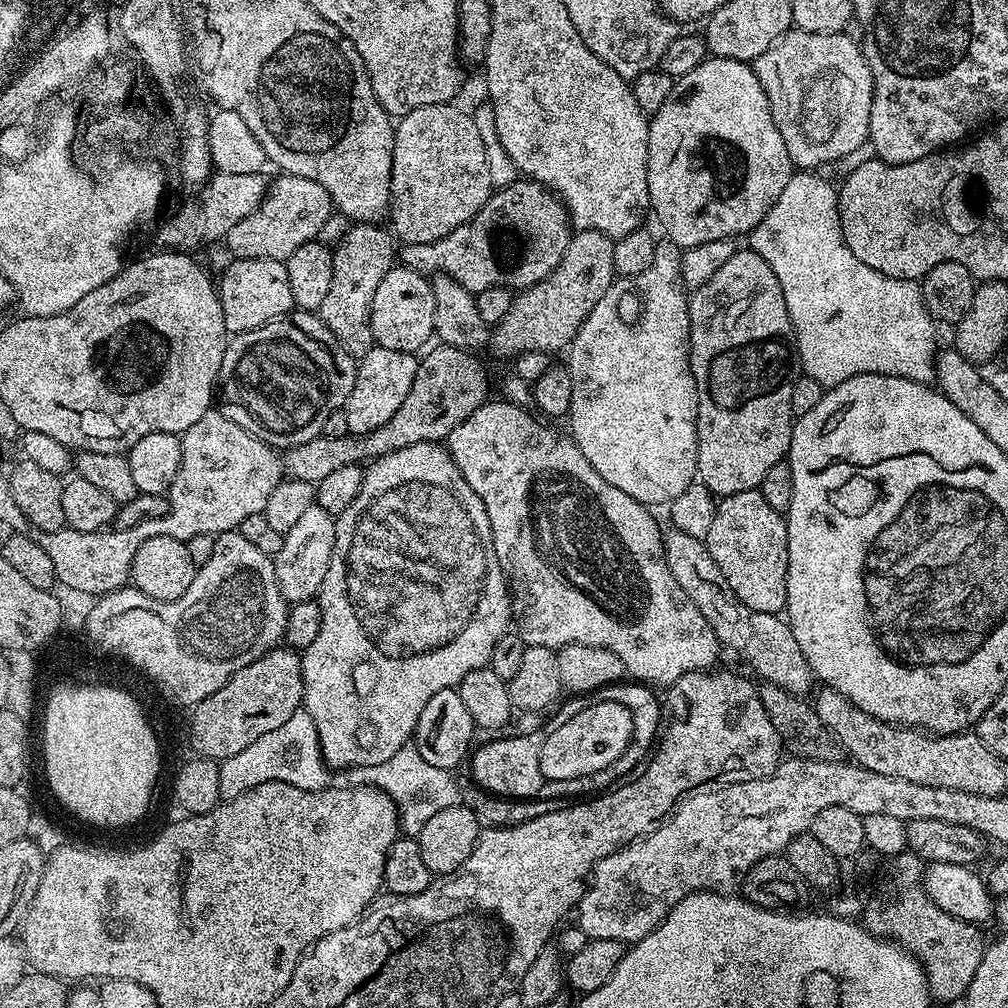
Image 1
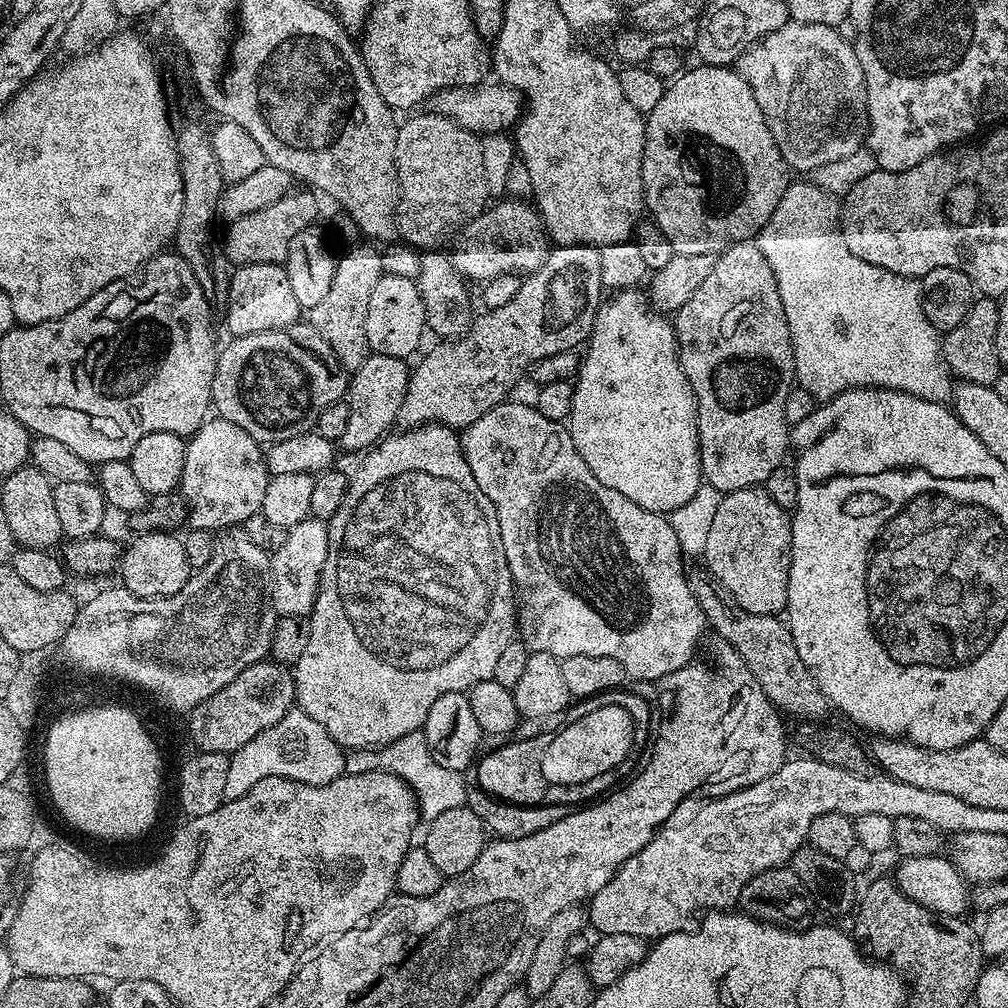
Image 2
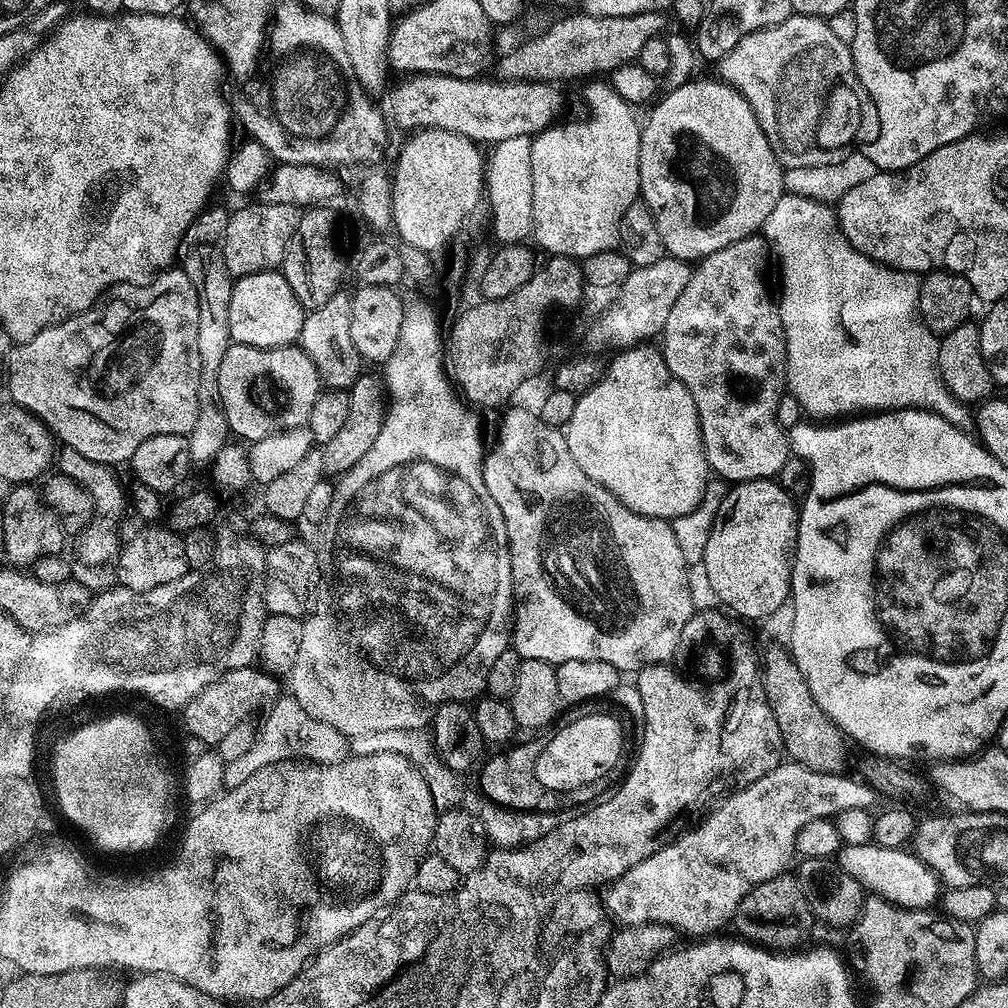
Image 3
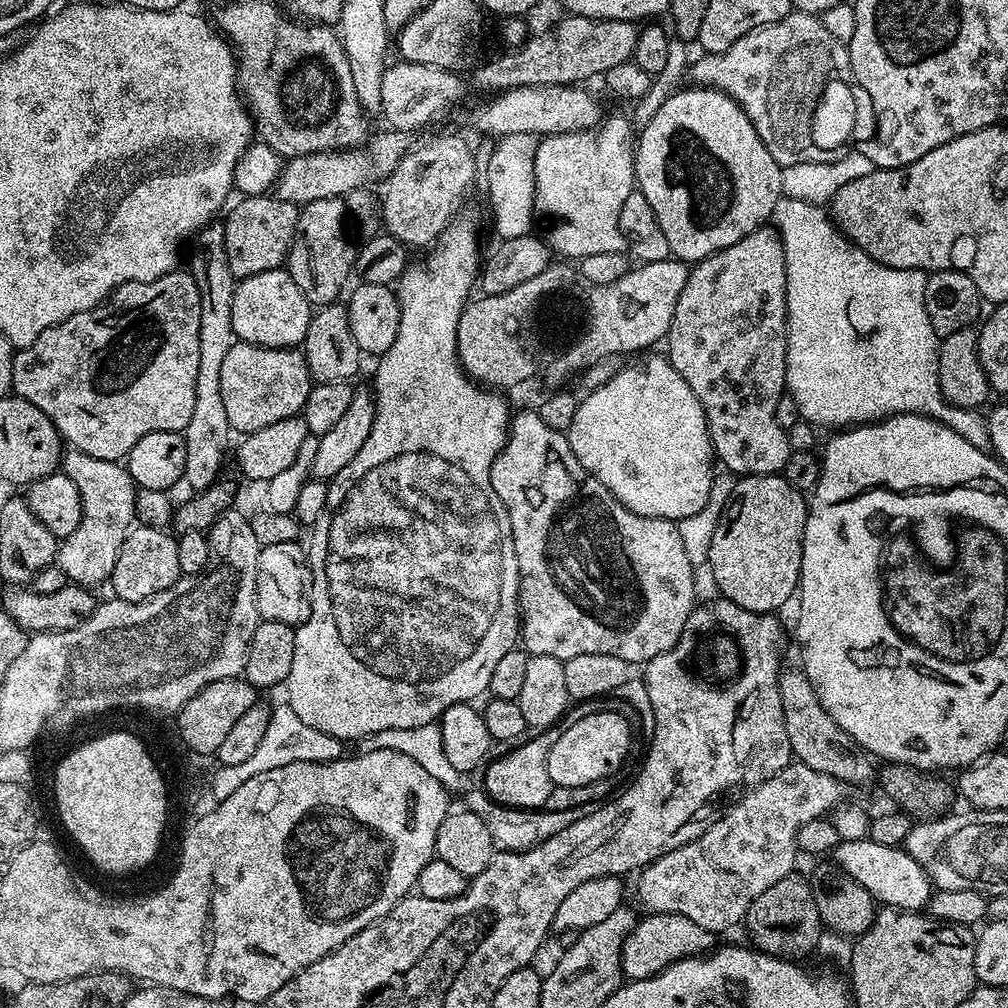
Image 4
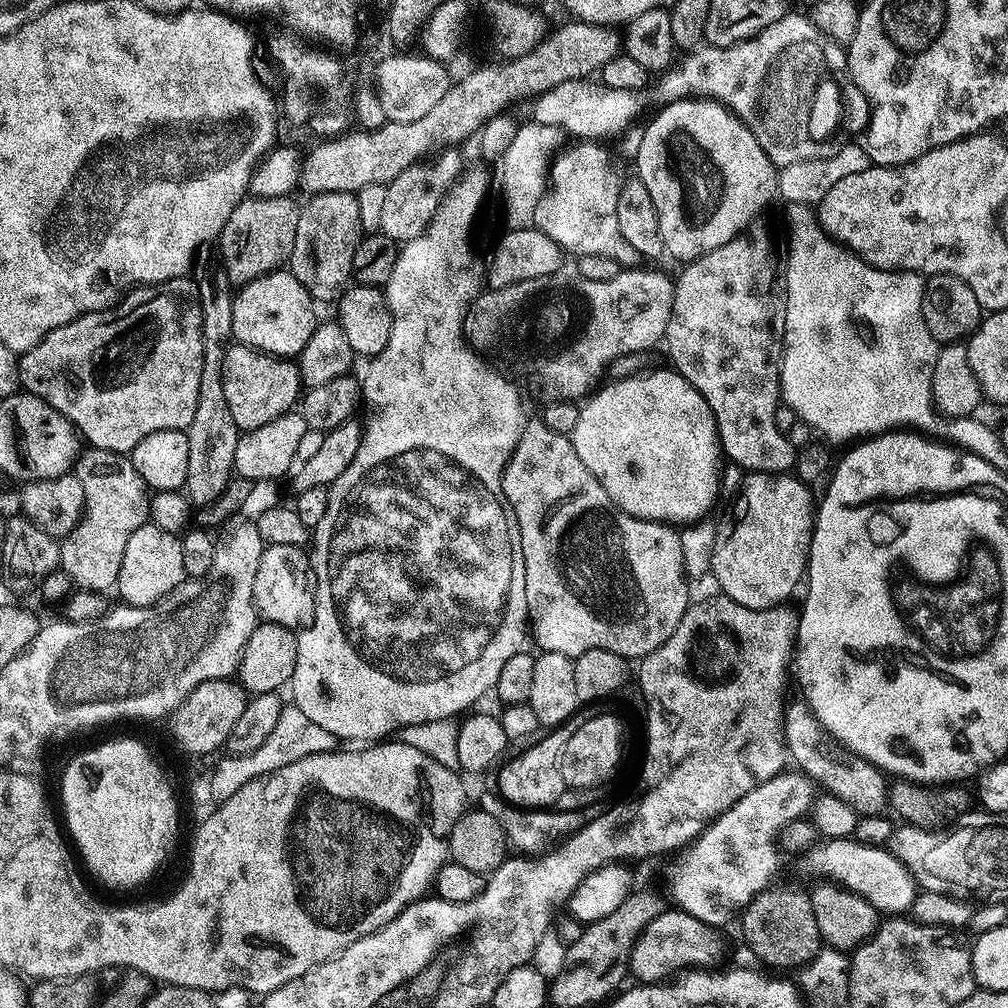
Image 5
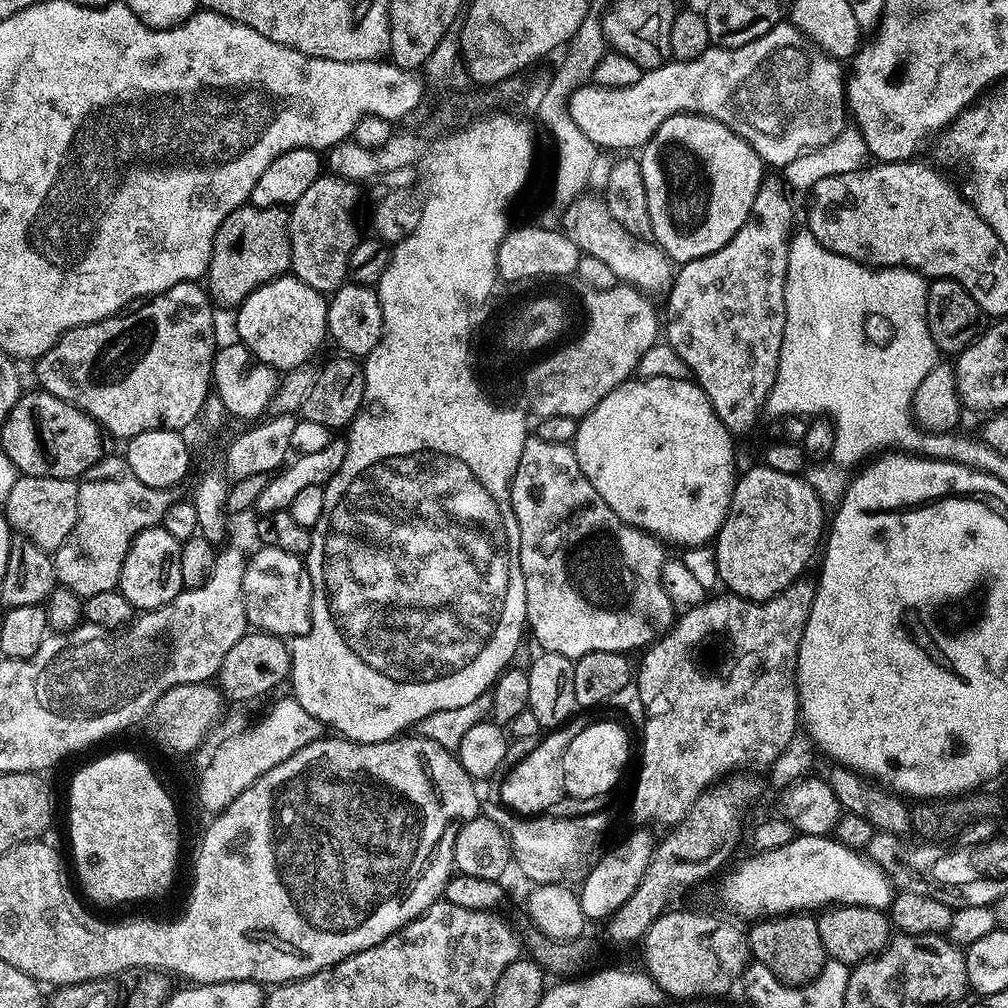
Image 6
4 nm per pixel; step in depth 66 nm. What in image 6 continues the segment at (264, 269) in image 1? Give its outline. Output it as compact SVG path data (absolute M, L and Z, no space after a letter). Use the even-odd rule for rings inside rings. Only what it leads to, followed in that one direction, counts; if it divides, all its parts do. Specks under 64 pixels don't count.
M285 274L276 280L266 282L258 290L254 290L235 309L236 332L239 343L252 351L253 357L259 363L268 364L281 373L289 372L291 368L300 368L309 363L312 355L320 348L320 343L328 336L328 300L325 293L306 286L297 276Z

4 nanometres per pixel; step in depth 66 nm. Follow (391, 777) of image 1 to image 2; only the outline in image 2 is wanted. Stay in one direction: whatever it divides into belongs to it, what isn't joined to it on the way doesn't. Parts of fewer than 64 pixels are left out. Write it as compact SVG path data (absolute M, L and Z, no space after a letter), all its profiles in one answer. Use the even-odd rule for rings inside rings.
M423 731L406 734L383 748L349 751L344 757L344 770L350 776L363 772L389 772L404 780L416 796L416 806L425 821L438 818L438 814L446 814L446 810L465 807L468 802L469 785L464 784L465 773L438 766L438 762L434 762L434 754L430 754Z

